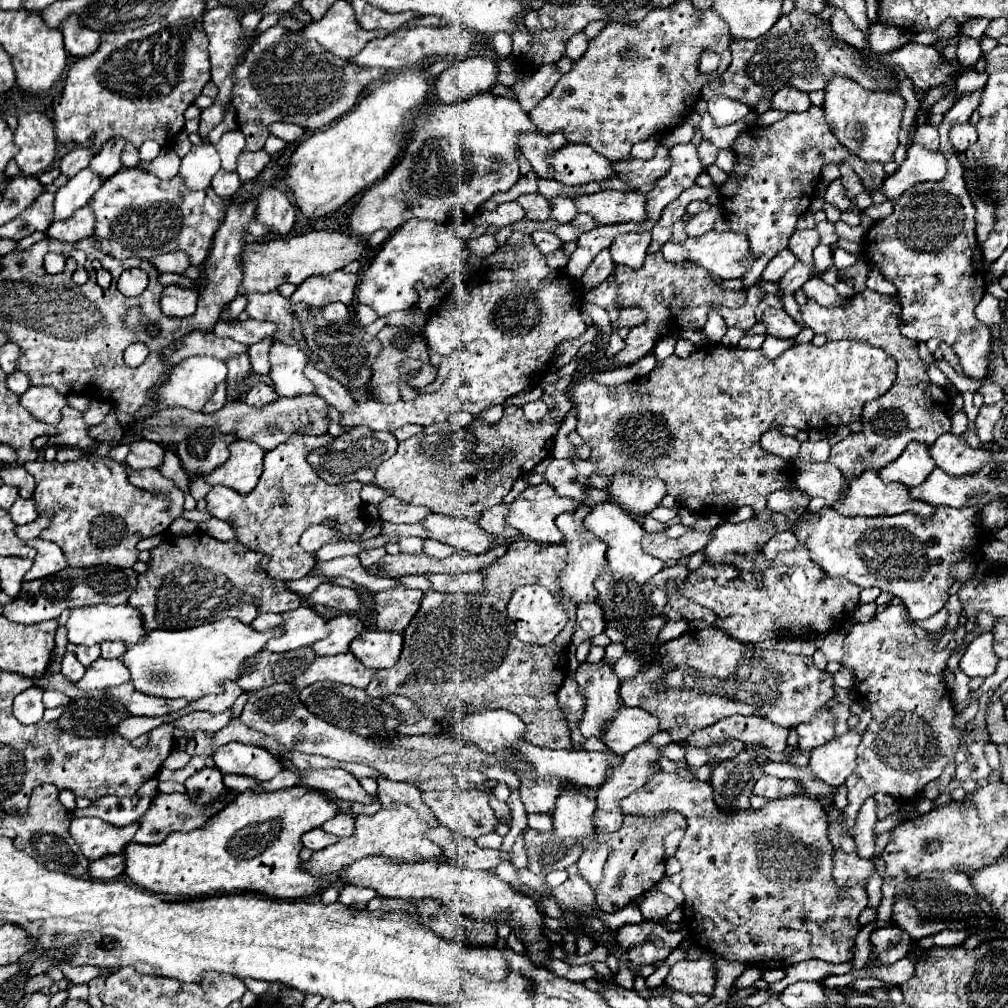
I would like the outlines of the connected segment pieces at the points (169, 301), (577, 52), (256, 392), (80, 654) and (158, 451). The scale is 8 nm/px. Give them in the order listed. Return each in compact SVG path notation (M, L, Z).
M166 286L160 298L160 306L168 316L192 316L198 306L198 290Z
M584 32L580 34L574 34L570 40L568 40L568 46L566 46L566 56L576 62L584 52L586 52L586 46L588 46L588 38Z
M258 382L258 384L254 384L254 386L250 388L250 392L246 394L244 402L250 404L250 406L264 406L264 404L274 402L276 398L278 398L278 394L274 392L272 386L268 386L268 384L264 384L264 382Z
M78 646L76 648L76 658L88 668L90 664L94 664L100 658L100 646Z
M138 440L130 444L130 454L126 456L126 464L132 470L160 468L164 462L164 448L158 442Z

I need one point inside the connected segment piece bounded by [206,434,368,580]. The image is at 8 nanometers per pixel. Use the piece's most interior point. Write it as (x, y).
(290, 496)

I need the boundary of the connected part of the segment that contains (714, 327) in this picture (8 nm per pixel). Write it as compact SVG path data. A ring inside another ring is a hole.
M711 311L704 326L703 332L709 341L719 342L727 331L724 319L717 311Z

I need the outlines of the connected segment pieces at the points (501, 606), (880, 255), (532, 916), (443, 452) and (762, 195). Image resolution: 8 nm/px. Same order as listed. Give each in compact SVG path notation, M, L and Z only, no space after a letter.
M514 540L508 546L508 552L502 560L484 570L484 590L476 594L442 594L442 592L426 592L420 604L420 610L404 630L404 648L396 668L378 670L366 688L372 696L386 696L386 694L402 694L408 698L434 698L434 700L460 700L466 704L474 704L476 708L504 708L514 712L526 724L526 740L530 744L538 744L540 748L572 748L566 722L562 722L562 712L556 704L556 692L568 672L568 646L574 634L574 620L576 620L576 606L566 604L568 610L568 624L556 636L554 642L546 646L524 644L516 638L514 626L506 614L506 604L512 592L522 584L558 584L560 574L564 570L566 550L564 544L546 546L532 540Z
M982 90L964 94L946 114L942 124L938 126L940 132L940 150L948 158L948 172L940 182L924 182L912 186L912 190L906 190L900 198L892 200L894 212L872 224L872 228L866 232L866 238L862 242L864 246L864 258L870 266L878 268L886 280L894 282L898 288L898 298L902 306L902 318L900 318L900 330L906 338L916 342L926 342L930 338L936 338L940 342L946 342L952 346L958 354L960 366L964 368L964 374L972 380L984 380L988 374L988 362L990 362L990 350L992 350L992 334L986 324L978 322L974 316L974 308L980 302L982 294L986 292L986 262L980 254L980 244L976 242L974 232L974 204L970 200L970 194L966 190L964 182L964 168L958 156L952 152L952 144L948 140L948 130L956 124L968 122L972 112L980 104Z
M368 856L364 860L354 862L338 874L340 884L354 884L376 890L380 898L404 898L404 900L422 900L434 898L442 904L448 904L456 912L462 912L474 920L482 922L510 922L516 936L522 938L526 948L530 950L530 958L534 964L540 964L548 958L548 938L542 936L542 916L536 902L520 892L514 892L510 884L502 882L494 872L484 870L468 870L450 862L392 862L390 858Z
M506 406L502 420L496 424L474 420L468 428L460 430L450 430L450 422L432 424L418 432L416 436L398 444L396 454L378 466L374 484L384 488L388 494L400 498L402 502L426 506L436 514L448 514L476 522L484 508L500 504L504 500L504 496L510 492L512 484L518 478L528 476L542 460L552 456L558 430L560 430L558 420L544 416L542 420L532 424L524 418L522 408L516 406Z
M810 106L800 114L792 112L772 126L750 128L742 132L734 140L732 150L736 154L736 166L728 176L728 182L722 184L718 192L724 218L730 222L732 232L746 234L750 242L750 254L754 262L742 276L744 288L754 286L760 280L760 274L766 268L768 260L772 260L780 250L788 246L788 238L796 230L796 220L808 212L816 182L820 180L820 170L826 164L840 164L852 158L852 168L868 192L878 190L886 178L882 164L864 162L852 156L834 138L830 126L824 120L824 110L818 106Z

